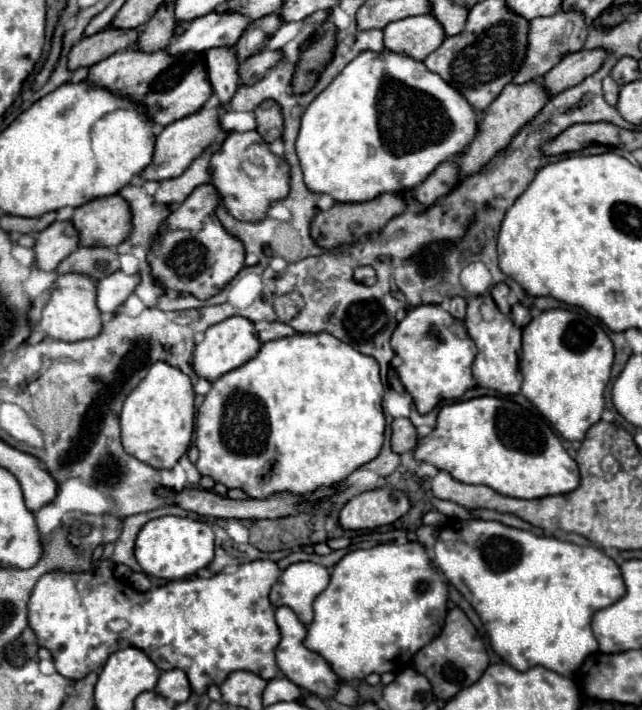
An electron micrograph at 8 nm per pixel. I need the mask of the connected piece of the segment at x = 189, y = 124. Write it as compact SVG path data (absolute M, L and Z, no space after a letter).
M218 108L200 110L196 114L190 114L182 120L172 122L170 126L164 126L162 132L158 132L158 136L156 136L154 158L142 170L140 178L142 180L154 180L154 182L164 182L164 180L170 180L170 178L178 178L192 164L192 160L196 160L208 148L208 144L214 140L218 130L220 130L220 110Z

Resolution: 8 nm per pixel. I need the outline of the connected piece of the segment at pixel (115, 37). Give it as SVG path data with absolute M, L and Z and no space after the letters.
M106 28L94 36L86 36L70 50L68 70L90 68L92 64L104 60L106 56L112 56L114 52L126 50L128 46L136 44L136 40L138 40L138 30L118 30L118 28Z

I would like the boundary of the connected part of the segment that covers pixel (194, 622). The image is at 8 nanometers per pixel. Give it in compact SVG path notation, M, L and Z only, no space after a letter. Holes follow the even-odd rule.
M102 560L96 568L86 572L48 572L44 574L30 594L28 600L28 624L38 638L38 646L48 648L56 670L68 680L80 680L86 674L100 670L108 656L120 648L134 646L144 650L160 670L180 668L186 672L192 692L204 694L210 684L222 684L230 672L246 670L272 680L278 676L278 666L274 660L274 648L278 646L280 632L274 620L274 606L268 600L272 584L280 576L280 568L272 560L254 560L238 566L236 574L214 574L211 578L192 576L190 580L170 580L148 592L136 592L130 584L124 584L114 574L116 564L112 560ZM114 618L128 620L128 630L110 632L108 622Z

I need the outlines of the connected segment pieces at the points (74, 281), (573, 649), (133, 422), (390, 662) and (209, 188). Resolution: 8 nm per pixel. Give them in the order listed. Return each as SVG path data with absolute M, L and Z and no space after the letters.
M64 274L60 276L42 296L38 296L28 310L28 324L32 330L44 332L52 340L74 342L94 338L100 328L100 312L96 308L96 282L84 274Z
M456 520L444 528L436 542L434 562L440 566L448 582L472 604L478 612L494 652L512 668L526 672L534 666L544 666L552 672L572 678L584 664L586 656L598 652L598 642L592 634L590 620L598 608L608 608L626 592L618 564L594 546L562 542L554 536L536 536L526 530L510 528L490 520Z
M166 362L150 366L146 378L126 398L122 414L122 446L128 454L152 468L170 470L188 450L194 432L194 390L190 378Z
M420 542L380 544L370 550L348 552L336 566L328 588L314 600L314 620L304 640L306 648L320 654L342 682L364 680L368 674L400 672L412 664L414 654L426 646L426 616L444 612L448 602L448 584L430 564L426 548Z
M202 184L164 220L156 244L148 252L152 278L158 286L178 294L188 292L198 300L208 300L244 268L244 246L222 228L214 214L216 206L216 188L212 184Z

